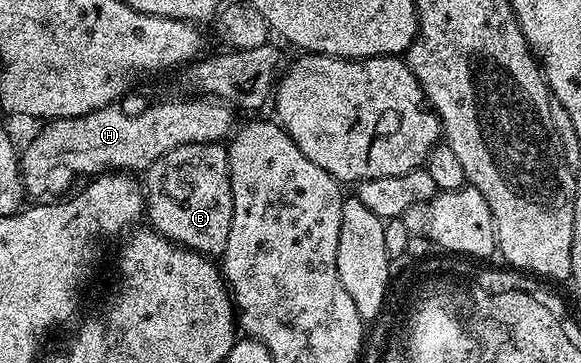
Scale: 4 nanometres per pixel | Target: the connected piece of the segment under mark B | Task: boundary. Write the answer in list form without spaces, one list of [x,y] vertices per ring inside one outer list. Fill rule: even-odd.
[[[188,143],[171,149],[171,153],[163,153],[163,157],[143,173],[143,211],[153,222],[150,223],[152,230],[164,239],[206,257],[220,256],[227,245],[227,233],[231,233],[233,216],[228,150],[221,143]]]

